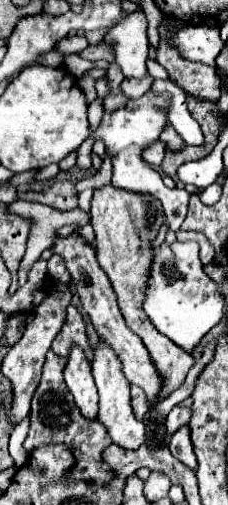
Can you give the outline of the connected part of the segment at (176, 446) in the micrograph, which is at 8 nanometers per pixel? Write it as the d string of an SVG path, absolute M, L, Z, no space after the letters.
M183 425L183 427L179 427L173 433L173 437L169 441L169 451L185 467L197 469L197 459L195 459L195 453L193 453L193 443L191 443L191 437L189 437L189 425Z

